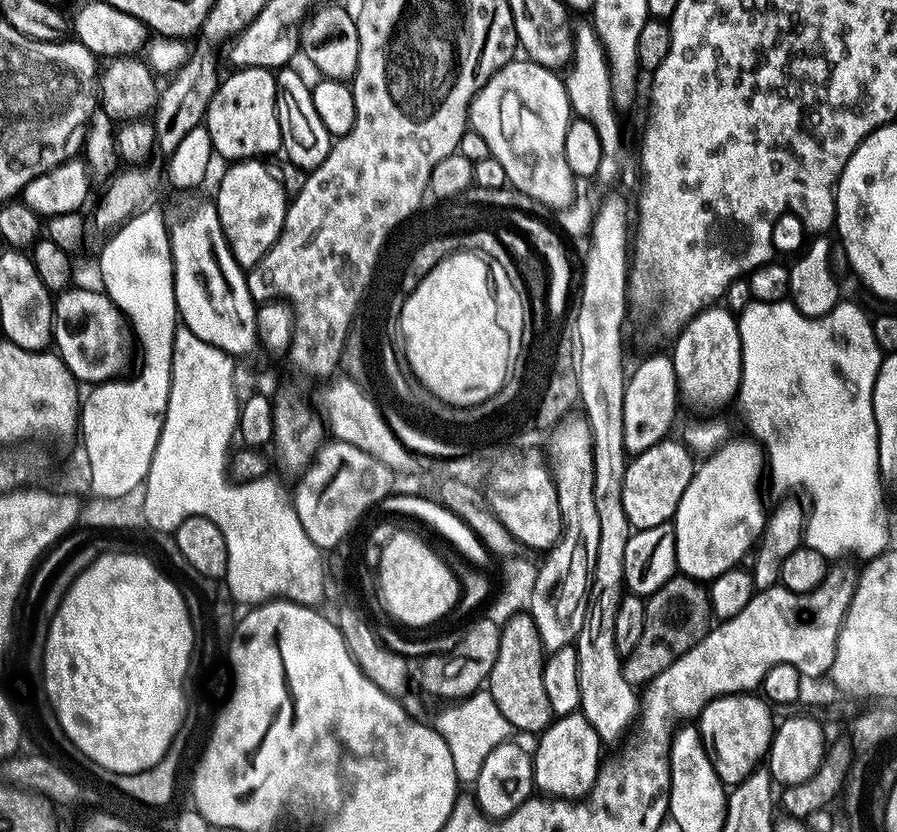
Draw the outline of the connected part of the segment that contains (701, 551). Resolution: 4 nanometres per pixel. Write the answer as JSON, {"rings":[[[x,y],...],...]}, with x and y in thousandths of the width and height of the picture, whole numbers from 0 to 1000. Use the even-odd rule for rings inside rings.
{"rings":[[[813,526],[775,559],[769,584],[765,584],[751,621],[757,691],[792,700],[822,681],[852,641],[854,609],[847,597],[847,576],[854,572],[852,540],[842,528],[833,528]]]}

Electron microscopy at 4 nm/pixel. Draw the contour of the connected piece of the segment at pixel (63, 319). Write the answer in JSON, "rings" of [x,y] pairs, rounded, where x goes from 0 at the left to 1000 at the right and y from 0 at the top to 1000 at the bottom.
{"rings":[[[77,344],[58,367],[58,413],[68,435],[86,459],[113,459],[137,453],[146,435],[143,424],[145,394],[124,358],[115,350]]]}

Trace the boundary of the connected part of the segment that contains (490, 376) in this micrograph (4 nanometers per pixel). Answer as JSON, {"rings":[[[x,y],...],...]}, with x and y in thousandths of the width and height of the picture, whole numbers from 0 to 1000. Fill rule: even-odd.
{"rings":[[[505,303],[452,358],[449,398],[455,406],[454,441],[465,460],[489,484],[525,490],[555,474],[565,458],[562,399],[554,394],[540,341],[537,319],[527,303]]]}

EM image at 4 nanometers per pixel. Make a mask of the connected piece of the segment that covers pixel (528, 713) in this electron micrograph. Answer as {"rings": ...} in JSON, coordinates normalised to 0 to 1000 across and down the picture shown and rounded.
{"rings":[[[588,734],[573,738],[560,751],[555,791],[544,811],[542,828],[555,846],[561,862],[576,881],[580,879],[601,882],[618,864],[615,849],[606,828],[608,792],[609,785],[600,767],[600,752],[595,752],[593,742]]]}

